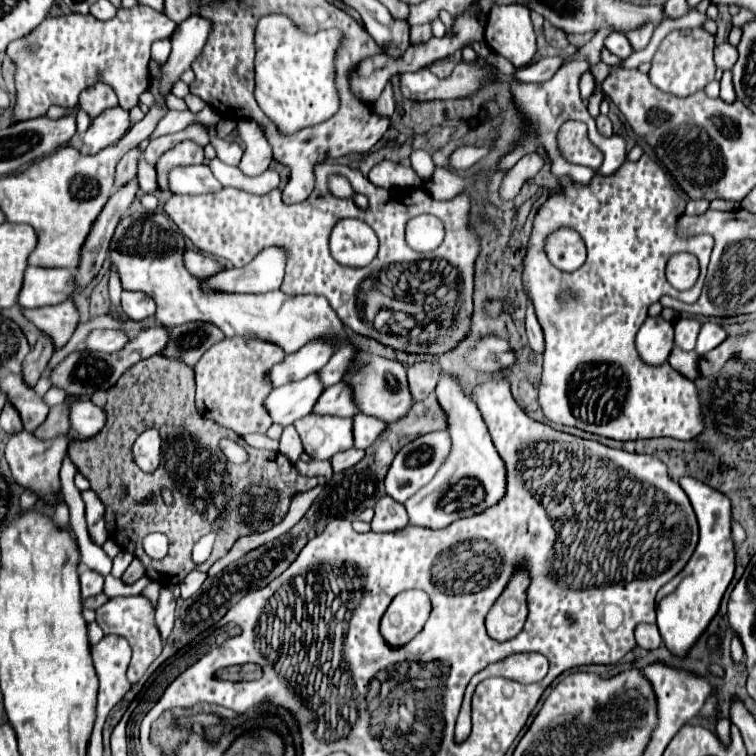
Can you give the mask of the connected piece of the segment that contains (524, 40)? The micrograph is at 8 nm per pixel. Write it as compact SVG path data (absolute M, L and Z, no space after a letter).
M493 5L487 15L485 39L495 53L509 59L515 67L527 67L537 53L529 7Z

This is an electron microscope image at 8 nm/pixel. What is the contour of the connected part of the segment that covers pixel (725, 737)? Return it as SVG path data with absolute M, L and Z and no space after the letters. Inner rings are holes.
M720 718L716 723L716 734L719 739L725 744L728 745L730 742L730 727L731 721L728 718Z

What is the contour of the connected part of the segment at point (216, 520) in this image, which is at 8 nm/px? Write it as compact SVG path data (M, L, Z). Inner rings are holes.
M153 355L149 359L139 361L137 365L129 367L129 371L125 371L125 375L121 375L121 379L107 391L99 391L97 395L91 397L91 401L101 407L107 413L107 421L105 427L89 437L89 439L71 439L69 443L69 457L75 463L77 471L83 473L89 483L91 489L99 495L99 499L105 505L105 523L109 529L111 539L117 541L117 545L129 553L133 553L137 559L141 559L141 563L145 565L147 577L157 581L159 585L179 585L193 569L199 571L207 571L219 557L223 557L227 553L227 549L237 541L237 537L249 535L249 533L261 533L271 529L273 525L277 525L287 509L289 509L289 499L297 493L303 491L305 487L313 489L317 485L325 483L325 477L313 477L313 479L305 479L299 475L299 471L295 469L293 463L283 461L285 457L271 453L271 451L261 451L249 445L243 445L249 453L249 461L243 465L235 465L231 461L227 461L227 457L223 455L219 441L223 437L239 441L239 435L235 431L229 431L213 421L207 421L205 417L199 415L199 411L195 409L195 381L193 381L193 369L187 367L185 363L181 363L179 359L169 359L163 355ZM137 425L145 425L145 427L155 427L163 439L163 451L161 451L161 465L155 473L143 473L131 457L131 445L137 439ZM169 489L173 495L173 505L165 505L161 491ZM221 491L231 491L229 501L223 505L221 509ZM155 493L155 503L145 505L143 499ZM213 529L223 529L223 535L219 535L219 539L213 545L213 553L211 557L201 563L195 565L191 559L191 551L193 545L207 535ZM159 531L163 535L169 537L169 553L161 559L155 561L151 557L147 557L147 553L143 551L143 539L145 535Z

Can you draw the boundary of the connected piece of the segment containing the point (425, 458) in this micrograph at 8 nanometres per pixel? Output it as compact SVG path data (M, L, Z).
M437 431L437 433L427 433L415 441L411 441L407 447L403 447L397 457L393 459L389 473L385 477L385 489L387 495L393 497L399 503L405 503L411 495L415 495L421 487L425 487L433 475L439 471L439 467L445 463L451 451L451 439L447 431Z

